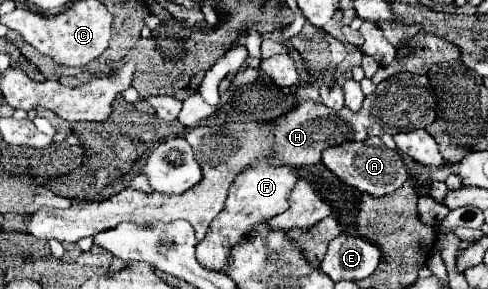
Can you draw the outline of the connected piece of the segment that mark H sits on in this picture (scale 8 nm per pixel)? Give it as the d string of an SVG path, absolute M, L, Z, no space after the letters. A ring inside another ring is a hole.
M408 72L394 74L392 78L380 82L376 90L364 98L358 112L352 112L346 106L340 110L328 110L326 106L322 106L320 114L314 114L314 110L306 106L308 104L300 104L284 116L276 118L274 122L226 122L222 126L188 128L185 139L192 146L196 160L200 162L204 178L200 180L200 186L194 186L180 196L164 196L156 192L144 194L132 188L124 188L112 198L102 202L88 202L84 208L42 208L32 216L26 230L40 240L56 238L58 242L76 242L84 236L94 236L102 230L116 228L120 222L156 224L184 218L194 226L196 238L202 240L212 218L222 210L228 188L236 174L242 172L256 158L268 156L268 150L272 150L272 156L276 154L280 162L284 160L298 166L316 166L322 162L322 152L328 146L338 146L350 140L364 140L366 136L382 136L386 132L412 132L418 128L426 128L436 118L436 98L428 78Z

